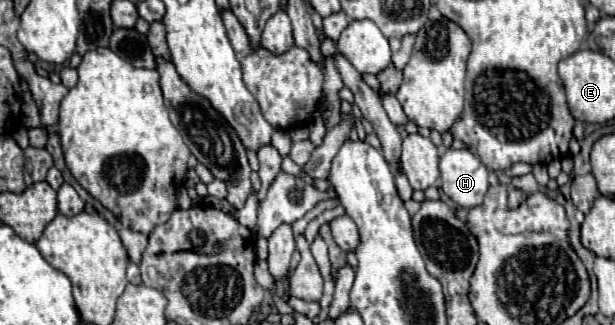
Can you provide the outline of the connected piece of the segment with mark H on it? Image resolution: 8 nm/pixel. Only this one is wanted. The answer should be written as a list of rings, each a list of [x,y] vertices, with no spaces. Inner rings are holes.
[[[448,148],[440,158],[440,188],[442,192],[464,210],[480,206],[488,188],[488,168],[470,152]]]

